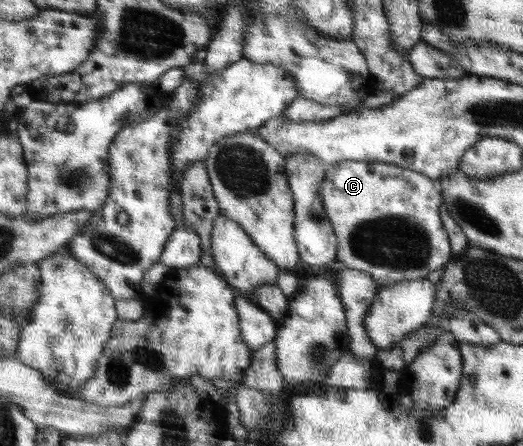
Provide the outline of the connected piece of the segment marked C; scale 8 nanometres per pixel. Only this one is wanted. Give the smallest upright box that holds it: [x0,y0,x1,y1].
[319,161,451,287]

